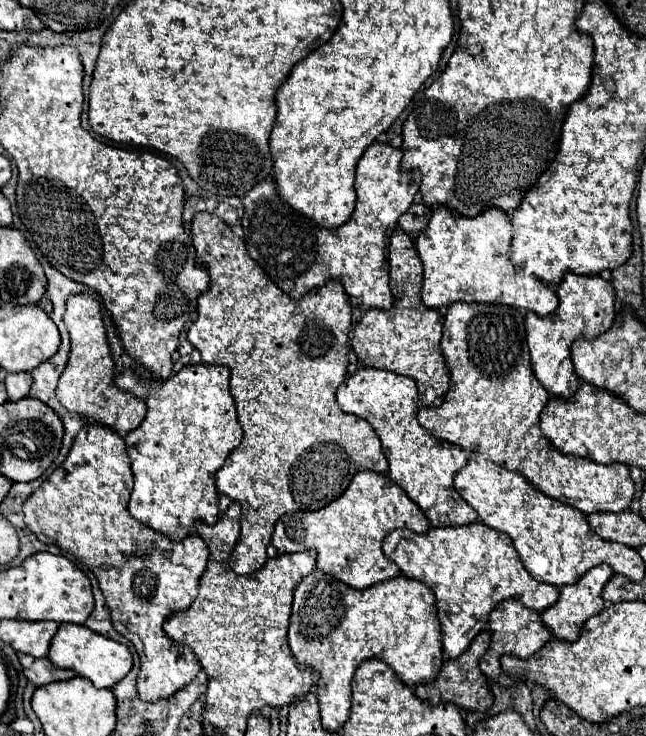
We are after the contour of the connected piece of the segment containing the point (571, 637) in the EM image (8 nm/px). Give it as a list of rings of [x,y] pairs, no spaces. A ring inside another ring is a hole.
[[[600,564],[600,566],[592,568],[592,570],[588,570],[576,584],[560,588],[558,602],[540,614],[540,620],[542,620],[544,626],[548,626],[548,630],[552,632],[552,638],[564,640],[564,642],[574,642],[578,638],[582,624],[588,618],[592,618],[592,616],[596,616],[596,614],[600,614],[604,610],[604,600],[602,600],[600,592],[602,592],[604,584],[610,578],[612,578],[612,568]]]

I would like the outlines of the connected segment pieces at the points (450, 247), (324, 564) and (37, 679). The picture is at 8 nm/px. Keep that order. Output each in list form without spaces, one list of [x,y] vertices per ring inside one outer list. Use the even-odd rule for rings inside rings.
[[[436,206],[428,228],[416,238],[416,248],[424,264],[422,302],[434,310],[448,308],[454,302],[466,304],[502,304],[534,312],[544,318],[558,308],[556,294],[540,280],[516,274],[510,262],[512,224],[508,214],[488,210],[480,218],[460,218],[446,206]]]
[[[360,472],[352,478],[348,490],[336,500],[316,512],[286,514],[276,522],[272,546],[280,554],[316,550],[316,570],[344,582],[350,588],[364,590],[372,584],[400,576],[400,570],[382,554],[382,540],[388,532],[408,528],[416,534],[430,530],[424,512],[396,486],[386,474]]]
[[[18,654],[18,658],[24,670],[24,676],[34,686],[42,686],[48,682],[58,682],[58,680],[70,680],[72,676],[76,676],[76,672],[72,670],[56,670],[48,658],[32,658],[28,654]]]

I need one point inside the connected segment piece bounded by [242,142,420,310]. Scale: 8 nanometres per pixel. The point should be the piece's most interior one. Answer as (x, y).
(298, 256)

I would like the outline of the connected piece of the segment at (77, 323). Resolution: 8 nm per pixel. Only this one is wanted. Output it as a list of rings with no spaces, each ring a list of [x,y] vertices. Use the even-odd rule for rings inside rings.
[[[74,294],[68,298],[64,322],[70,332],[72,348],[68,364],[56,386],[56,398],[72,416],[102,424],[120,436],[130,434],[140,426],[146,410],[144,402],[138,402],[136,396],[118,390],[114,384],[114,360],[106,342],[106,330],[98,302],[90,294]]]

